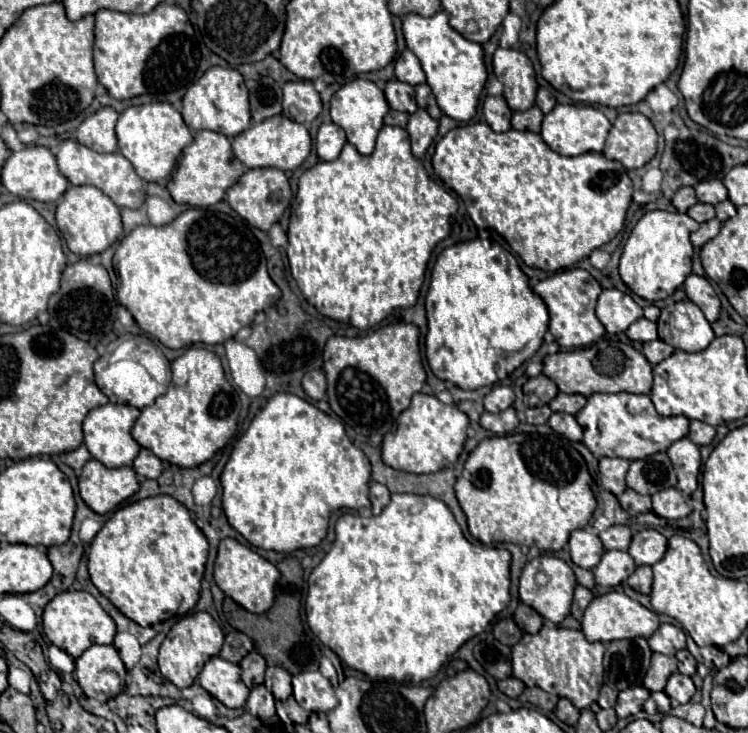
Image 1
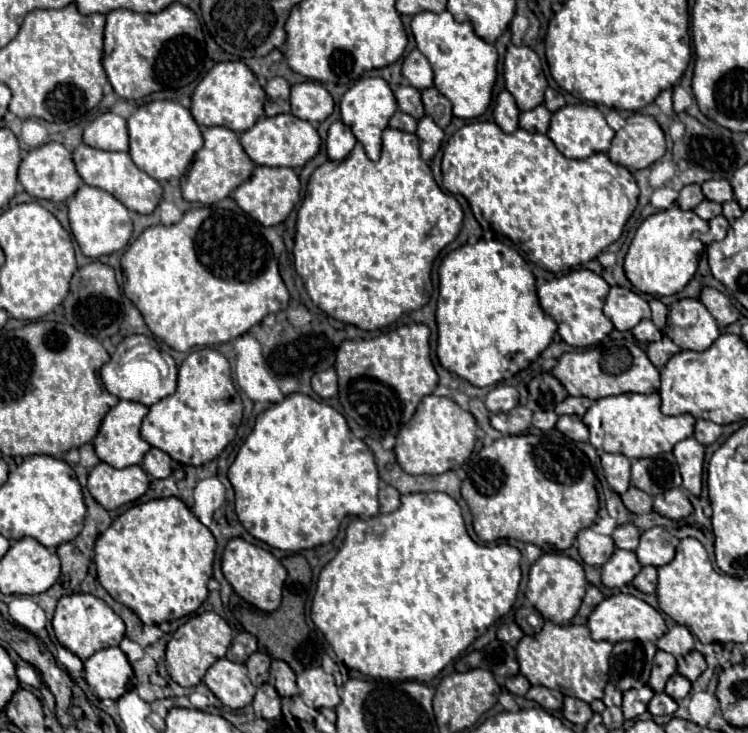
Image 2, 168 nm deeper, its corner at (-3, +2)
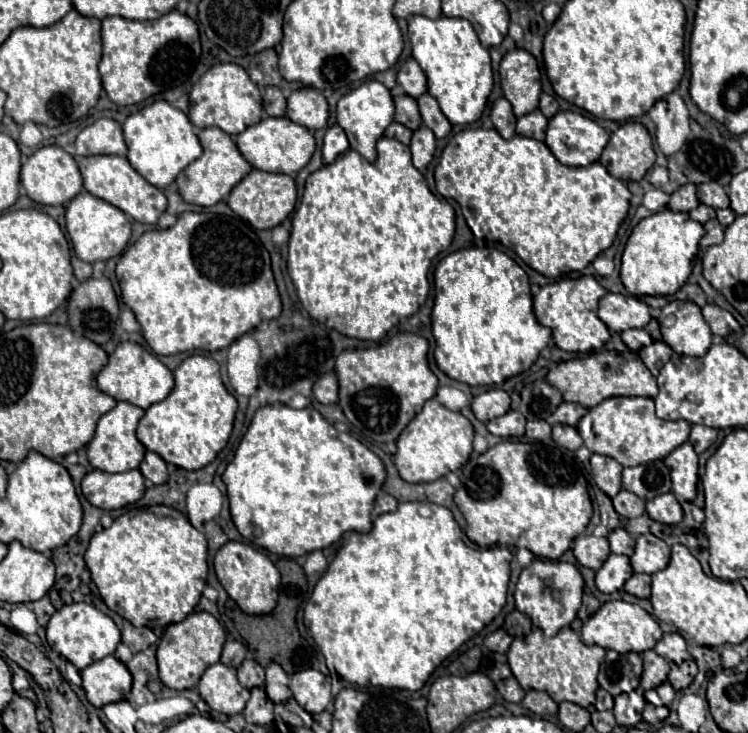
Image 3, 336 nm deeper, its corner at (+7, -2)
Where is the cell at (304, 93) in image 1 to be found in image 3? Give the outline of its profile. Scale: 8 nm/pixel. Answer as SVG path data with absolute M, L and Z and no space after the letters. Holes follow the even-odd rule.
M300 88L288 98L286 116L310 130L324 128L328 122L328 102L316 88Z

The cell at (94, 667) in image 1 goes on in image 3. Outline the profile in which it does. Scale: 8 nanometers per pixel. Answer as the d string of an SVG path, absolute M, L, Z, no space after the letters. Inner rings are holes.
M106 656L80 672L82 688L92 706L102 708L110 702L124 700L132 686L132 674L126 664L114 656Z

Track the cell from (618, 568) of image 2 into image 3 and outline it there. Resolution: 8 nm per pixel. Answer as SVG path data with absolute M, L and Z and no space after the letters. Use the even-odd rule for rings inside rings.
M610 554L604 566L596 572L596 586L604 594L612 594L616 590L622 590L626 580L632 576L632 566L628 556Z

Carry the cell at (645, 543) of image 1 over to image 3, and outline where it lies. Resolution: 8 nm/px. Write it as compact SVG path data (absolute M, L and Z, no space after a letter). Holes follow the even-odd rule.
M642 534L636 540L634 556L630 558L634 572L654 574L664 570L668 562L670 562L670 546L664 540L656 538L654 534Z

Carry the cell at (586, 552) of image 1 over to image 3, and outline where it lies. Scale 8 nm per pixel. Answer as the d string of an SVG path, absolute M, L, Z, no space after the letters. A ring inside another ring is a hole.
M578 536L574 540L572 552L582 566L598 570L604 564L604 560L610 556L610 544L608 544L608 538Z

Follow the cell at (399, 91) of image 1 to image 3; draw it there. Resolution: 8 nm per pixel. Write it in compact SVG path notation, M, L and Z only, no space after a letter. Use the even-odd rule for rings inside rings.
M404 94L404 96L394 98L394 102L396 102L396 116L394 116L394 120L404 124L410 130L418 130L422 126L422 118L420 118L416 100Z

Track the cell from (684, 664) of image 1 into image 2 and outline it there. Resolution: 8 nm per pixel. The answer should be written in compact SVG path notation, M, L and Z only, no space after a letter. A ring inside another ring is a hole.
M692 650L692 652L688 652L686 656L680 656L678 658L678 672L682 674L682 676L686 676L688 680L696 680L702 672L706 670L706 660L704 660L704 656L700 654L700 652L696 652L696 650Z

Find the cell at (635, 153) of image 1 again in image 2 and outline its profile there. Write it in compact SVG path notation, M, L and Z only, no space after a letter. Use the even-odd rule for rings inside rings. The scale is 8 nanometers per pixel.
M632 114L616 132L608 156L612 162L626 166L630 172L648 168L666 152L666 138L658 122L648 114Z

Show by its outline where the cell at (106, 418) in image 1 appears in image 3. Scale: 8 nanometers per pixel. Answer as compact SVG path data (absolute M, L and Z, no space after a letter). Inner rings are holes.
M118 402L116 408L106 412L96 426L96 434L92 442L88 444L88 462L92 468L98 468L102 472L126 472L140 466L146 446L136 438L136 426L140 418L144 416L144 410L130 404L130 402Z

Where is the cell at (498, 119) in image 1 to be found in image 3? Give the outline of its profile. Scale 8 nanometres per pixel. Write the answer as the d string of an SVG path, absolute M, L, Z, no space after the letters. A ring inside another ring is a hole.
M498 98L494 108L492 108L492 114L490 114L492 122L494 122L494 128L502 134L502 138L512 138L516 132L514 132L514 126L516 126L516 116L512 112L512 106L506 98Z

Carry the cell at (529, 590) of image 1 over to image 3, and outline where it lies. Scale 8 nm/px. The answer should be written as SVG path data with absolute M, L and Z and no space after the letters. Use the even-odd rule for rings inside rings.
M536 558L528 568L522 570L514 598L516 608L522 614L526 614L534 626L538 626L546 636L554 636L558 630L562 630L576 618L576 612L582 604L582 594L584 594L584 580L574 564Z

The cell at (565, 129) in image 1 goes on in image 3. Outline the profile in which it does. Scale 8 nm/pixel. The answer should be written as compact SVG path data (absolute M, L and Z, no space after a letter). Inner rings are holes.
M558 112L554 118L548 120L548 128L546 128L546 144L552 150L552 154L566 166L588 166L592 162L600 160L602 150L606 148L610 140L610 134L598 126L592 118L578 114L578 112Z

